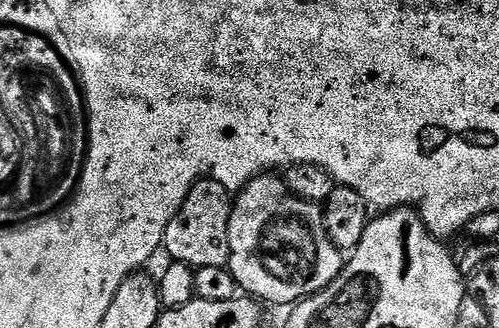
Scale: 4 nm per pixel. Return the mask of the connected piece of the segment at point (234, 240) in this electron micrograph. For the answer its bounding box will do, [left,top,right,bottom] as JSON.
[228,172,344,307]

